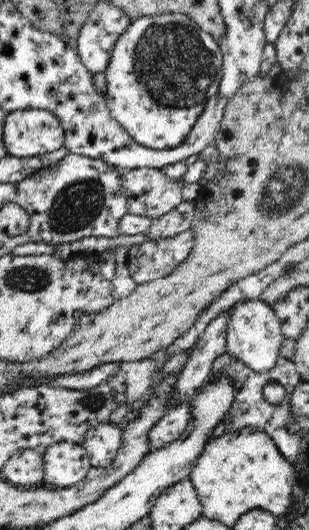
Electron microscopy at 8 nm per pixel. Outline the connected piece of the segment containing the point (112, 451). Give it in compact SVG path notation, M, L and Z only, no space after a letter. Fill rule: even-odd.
M107 422L91 429L85 435L81 445L90 458L92 467L103 468L113 462L122 441L123 430L119 430L119 427Z

